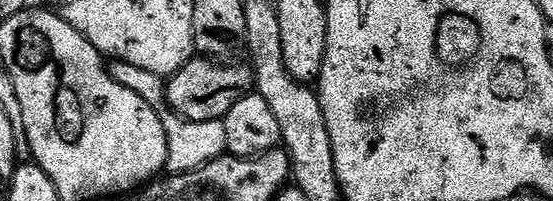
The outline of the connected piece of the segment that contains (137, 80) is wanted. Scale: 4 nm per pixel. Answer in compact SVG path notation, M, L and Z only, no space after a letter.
M121 59L111 60L107 64L107 68L110 77L114 77L114 81L118 81L118 85L126 85L126 89L134 89L134 93L144 96L146 105L153 107L162 116L168 142L167 170L169 172L197 171L211 159L219 159L227 152L226 129L221 120L190 121L169 108L165 76L155 75L148 72L147 69L140 69L138 65L130 65Z

